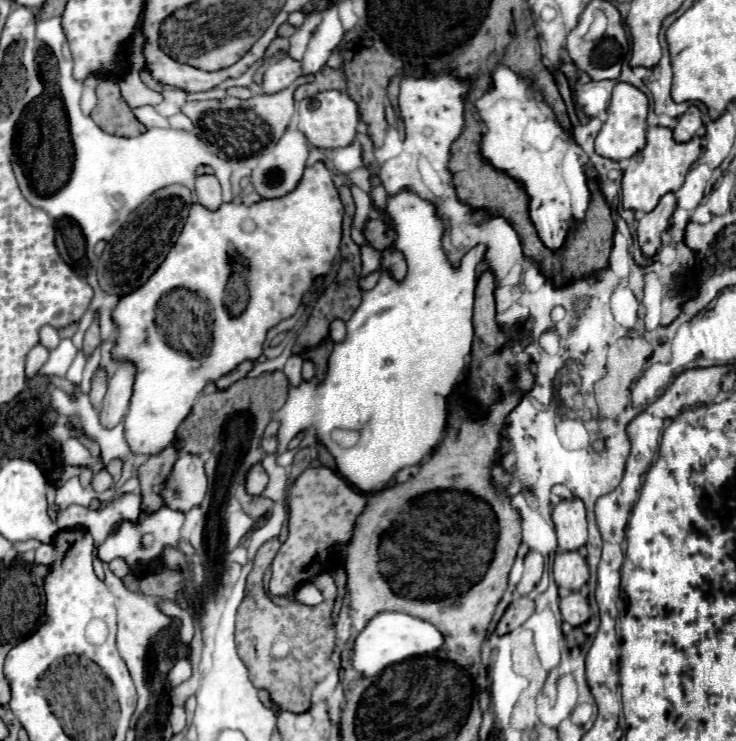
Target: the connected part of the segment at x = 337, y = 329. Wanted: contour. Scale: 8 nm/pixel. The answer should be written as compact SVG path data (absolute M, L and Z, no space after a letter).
M334 319L330 323L330 337L332 341L344 341L344 335L346 335L346 325L342 319Z

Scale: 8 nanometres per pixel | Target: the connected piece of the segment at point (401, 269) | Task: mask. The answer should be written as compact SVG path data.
M388 249L382 253L382 269L390 269L392 275L396 279L402 279L406 275L406 263L404 263L404 257L394 251L394 249Z

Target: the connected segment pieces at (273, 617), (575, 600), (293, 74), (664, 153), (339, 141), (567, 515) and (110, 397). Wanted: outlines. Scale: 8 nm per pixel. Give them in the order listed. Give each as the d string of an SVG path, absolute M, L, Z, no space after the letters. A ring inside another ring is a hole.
M270 539L258 549L254 557L254 569L248 575L248 601L252 599L254 605L258 603L264 605L262 607L264 611L260 613L254 611L244 597L236 617L236 649L240 659L246 663L250 681L254 683L256 689L266 689L272 695L272 699L282 707L282 711L304 713L310 709L312 689L332 669L330 655L334 651L334 637L336 637L336 629L332 627L332 607L336 599L336 583L328 575L328 571L320 573L320 591L324 595L324 601L316 607L304 607L296 601L286 607L272 603L272 599L266 597L262 577L264 577L264 571L270 567L278 547L280 547L280 541ZM280 637L290 639L290 649L282 649L286 653L274 653L278 649L276 643L280 641Z
M570 593L564 599L560 599L560 611L566 623L570 623L572 627L580 627L590 619L590 607L588 607L588 599L582 593Z
M284 57L284 59L276 61L264 73L262 93L270 93L272 95L272 93L278 93L278 91L286 89L292 81L296 81L300 77L300 73L302 73L302 67L292 57Z
M650 127L646 131L646 147L628 161L628 169L624 171L624 177L622 177L622 205L624 205L624 209L650 213L658 205L662 195L676 193L682 187L688 169L698 161L700 155L702 155L700 137L694 137L688 143L676 143L672 139L670 129Z
M336 89L322 91L310 99L300 101L298 105L298 129L304 131L310 145L320 149L350 145L358 133L358 121L360 121L358 107L346 91L336 91Z
M580 499L562 501L552 513L552 521L558 535L558 551L578 551L586 545L586 509Z
M122 361L114 377L110 379L100 411L100 421L104 423L104 427L114 427L128 411L134 387L134 375L136 375L136 365L130 361Z

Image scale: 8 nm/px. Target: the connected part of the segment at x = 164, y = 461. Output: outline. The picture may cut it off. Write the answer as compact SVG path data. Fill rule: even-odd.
M176 445L166 447L162 453L148 457L148 461L138 469L140 489L142 489L142 511L154 513L162 507L160 499L160 483L168 477L172 463L176 461Z

